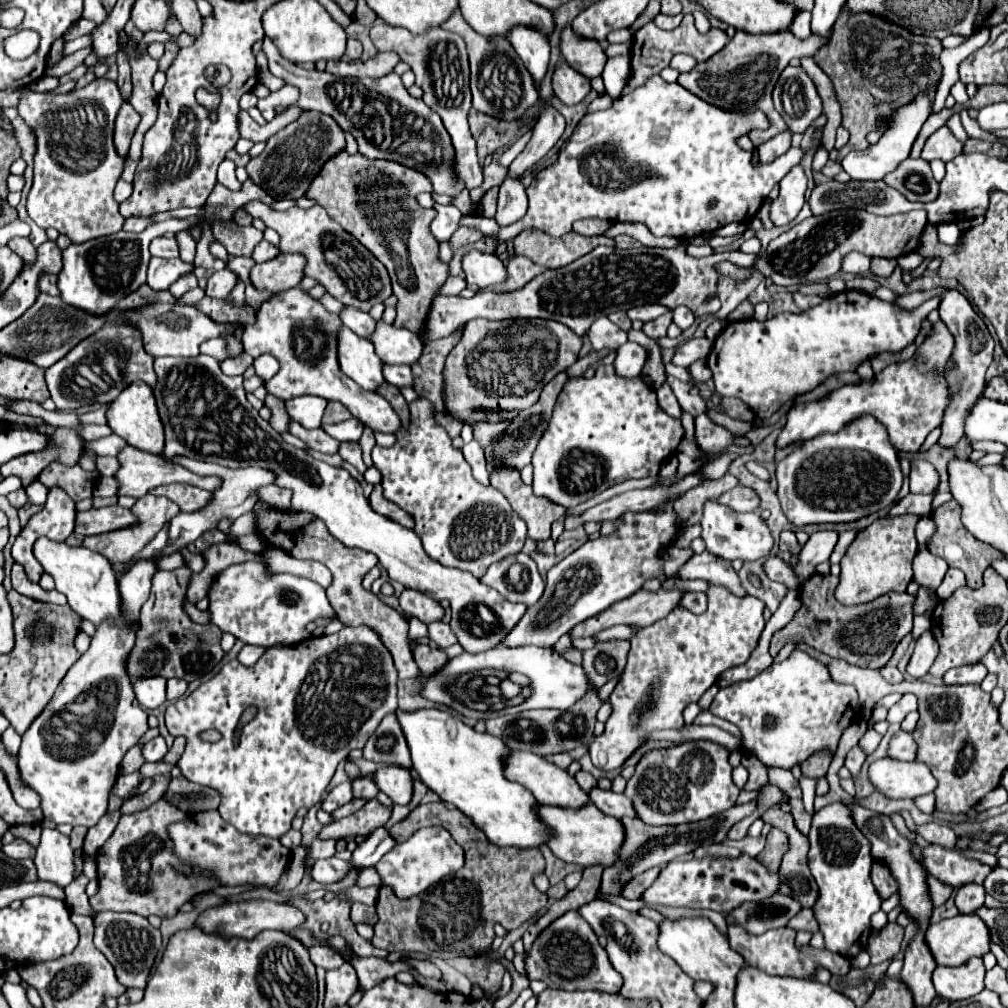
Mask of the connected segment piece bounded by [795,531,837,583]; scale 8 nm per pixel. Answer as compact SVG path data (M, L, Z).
M815 531L809 537L809 541L803 545L799 553L799 565L795 567L799 583L807 579L807 575L815 573L817 563L831 557L835 543L837 543L837 531Z

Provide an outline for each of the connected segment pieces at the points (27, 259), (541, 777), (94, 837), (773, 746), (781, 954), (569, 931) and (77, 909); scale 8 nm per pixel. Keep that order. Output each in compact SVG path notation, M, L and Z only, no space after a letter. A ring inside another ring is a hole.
M11 239L11 243L7 243L7 247L9 247L11 251L15 251L15 253L23 259L23 263L25 263L25 265L35 263L37 251L35 251L35 247L31 245L31 241L29 241L29 239Z
M511 751L509 759L507 759L505 775L507 775L507 779L521 783L525 789L529 789L533 793L533 797L537 799L537 803L541 803L541 805L555 805L555 807L563 807L563 809L581 809L591 803L589 795L579 787L579 783L575 781L573 775L569 775L565 769L545 761L543 757L539 757L535 753Z
M119 811L109 813L109 815L103 815L99 819L99 823L93 825L87 831L87 837L85 837L83 843L83 851L85 854L96 854L103 847L103 843L109 839L109 835L113 833L113 829L117 827L119 817L121 817Z
M793 651L789 659L773 663L753 679L719 689L709 707L713 715L727 719L741 729L743 747L749 753L757 755L765 765L785 769L805 761L817 749L829 747L835 751L843 727L849 725L839 723L847 709L859 713L855 687L835 683L819 661L801 651Z
M729 925L729 945L739 951L747 965L757 967L769 975L789 975L789 977L803 977L803 979L813 979L813 971L817 965L829 969L835 975L845 975L851 968L851 962L848 958L841 957L837 953L831 951L811 951L811 947L803 947L803 949L795 949L793 941L795 941L795 931L791 931L789 927L783 929L771 929L763 935L749 935L747 931L743 931L743 927L735 927Z
M567 911L535 939L531 957L527 959L525 967L529 979L541 979L549 987L557 989L595 989L605 993L619 993L619 989L623 987L623 977L619 977L605 949L599 945L597 935L577 911Z
M79 873L67 887L65 887L65 893L67 893L67 905L73 913L83 913L83 915L93 915L93 909L89 905L89 899L85 895L85 885L87 885L87 877L83 873Z

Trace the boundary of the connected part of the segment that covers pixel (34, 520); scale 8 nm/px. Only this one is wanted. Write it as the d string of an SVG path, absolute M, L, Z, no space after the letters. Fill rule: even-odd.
M51 487L51 489L49 489L49 495L47 495L47 503L43 505L43 509L29 519L29 523L21 529L21 533L17 535L17 539L15 539L15 543L13 543L13 559L23 565L25 573L27 573L27 577L29 577L31 581L37 583L37 581L41 579L41 575L43 575L43 567L37 563L37 559L35 559L35 555L33 555L33 545L35 545L35 541L37 541L39 537L47 537L47 539L51 539L51 541L65 541L65 539L73 533L73 529L75 529L75 517L77 517L75 501L73 501L63 489Z

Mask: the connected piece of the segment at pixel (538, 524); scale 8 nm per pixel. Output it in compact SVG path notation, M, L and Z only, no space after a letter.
M499 465L491 473L491 485L499 489L515 513L527 523L527 535L535 541L543 541L551 537L551 523L563 517L565 507L551 503L545 497L533 495L529 485L523 485L519 479L519 471L509 465Z

